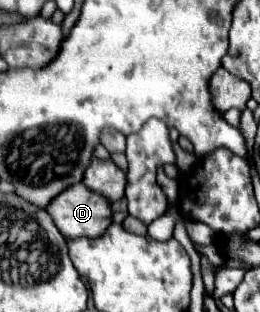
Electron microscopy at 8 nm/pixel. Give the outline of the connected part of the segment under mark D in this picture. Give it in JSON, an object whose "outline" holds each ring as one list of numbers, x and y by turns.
{"outline":[[82,182,70,186,62,194,58,194,50,202,46,212,52,216,52,220,56,222,56,228,66,238,80,238,80,236,84,236,84,238,98,238,112,224,112,202,106,196,88,190]]}

